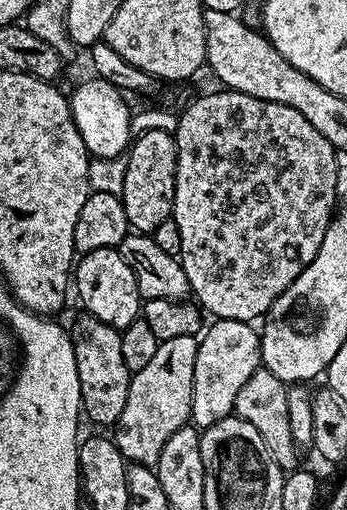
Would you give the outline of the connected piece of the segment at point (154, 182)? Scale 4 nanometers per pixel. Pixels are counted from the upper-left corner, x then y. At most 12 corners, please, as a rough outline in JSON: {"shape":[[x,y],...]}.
{"shape":[[175,138],[131,141],[121,196],[128,226],[154,234],[173,217]]}

